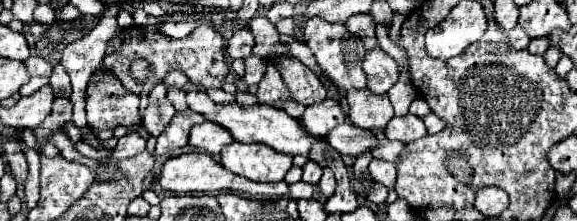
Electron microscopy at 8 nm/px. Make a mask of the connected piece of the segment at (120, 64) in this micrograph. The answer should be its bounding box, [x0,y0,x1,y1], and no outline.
[103,24,229,96]

